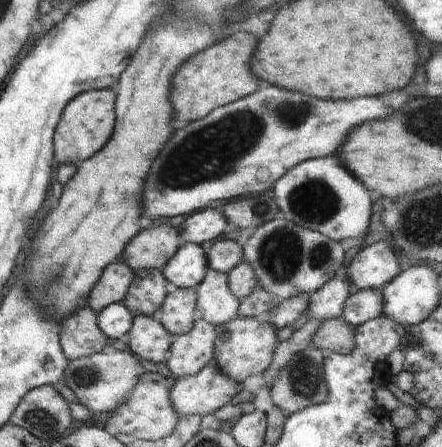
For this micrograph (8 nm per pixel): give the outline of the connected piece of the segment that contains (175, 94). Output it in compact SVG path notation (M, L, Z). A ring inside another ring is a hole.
M234 32L220 44L206 48L206 52L190 58L172 78L172 110L176 120L198 120L210 114L215 108L230 104L235 100L256 92L258 78L250 70L254 48L258 46L258 38L248 32Z

